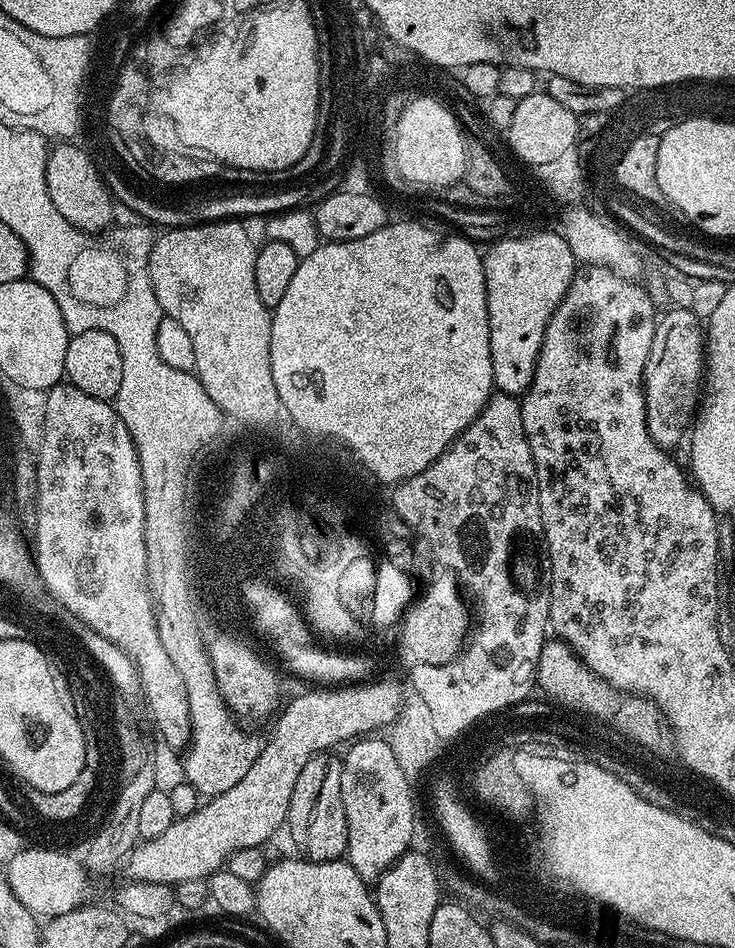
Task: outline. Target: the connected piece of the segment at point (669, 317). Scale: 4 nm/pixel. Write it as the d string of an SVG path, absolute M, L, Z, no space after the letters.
M673 307L669 311L659 317L655 330L656 390L644 390L644 406L650 414L649 418L652 418L652 420L646 420L647 426L652 426L648 432L652 436L652 440L665 450L672 450L672 447L685 439L680 430L688 430L695 417L702 394L706 356L706 332L703 321L688 308Z

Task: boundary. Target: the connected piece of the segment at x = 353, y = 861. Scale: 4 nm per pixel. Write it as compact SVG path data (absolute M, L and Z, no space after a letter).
M360 738L347 745L348 753L342 759L341 794L342 806L345 807L345 824L348 831L346 859L352 869L365 882L372 882L379 877L388 865L409 849L412 840L412 827L416 824L416 816L412 813L412 792L410 781L395 761L394 752L387 739L370 740Z

